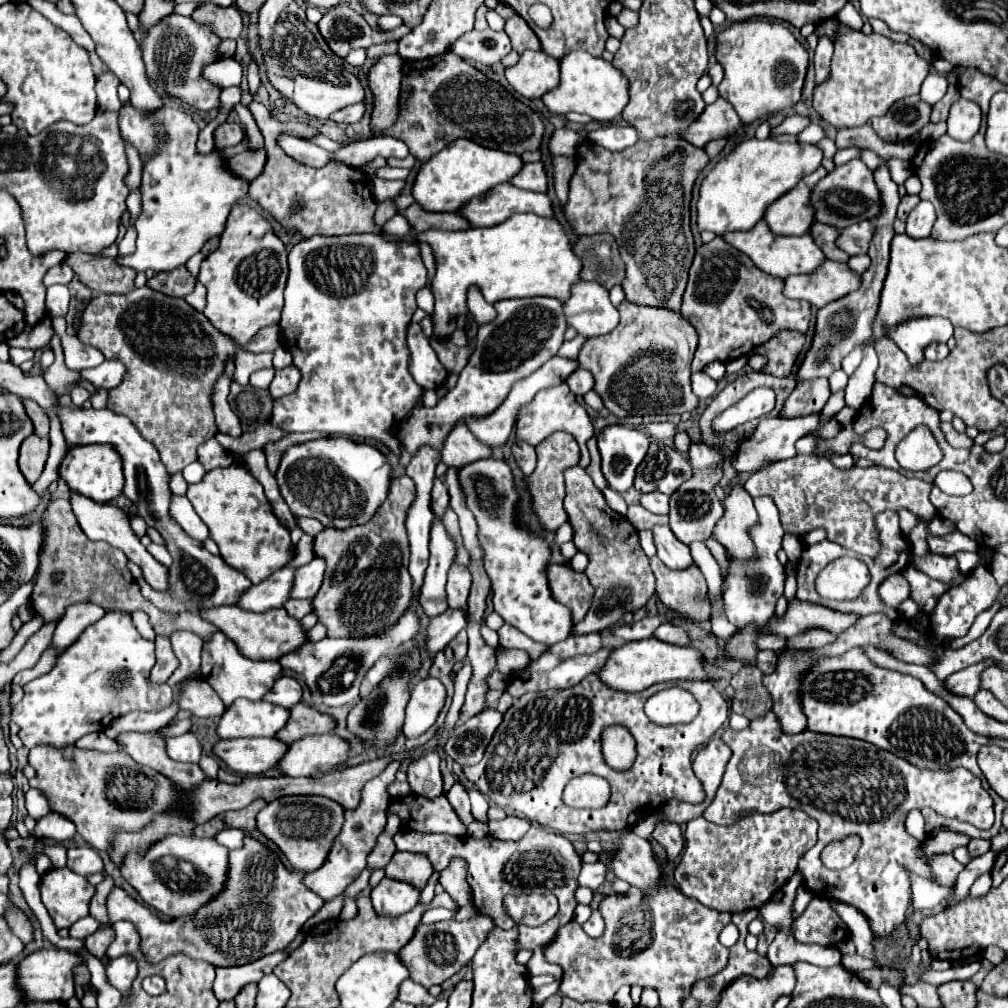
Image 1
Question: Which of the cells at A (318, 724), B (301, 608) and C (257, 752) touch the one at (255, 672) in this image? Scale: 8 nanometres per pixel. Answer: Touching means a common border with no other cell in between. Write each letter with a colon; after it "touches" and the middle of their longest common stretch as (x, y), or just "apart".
A: apart
B: apart
C: apart

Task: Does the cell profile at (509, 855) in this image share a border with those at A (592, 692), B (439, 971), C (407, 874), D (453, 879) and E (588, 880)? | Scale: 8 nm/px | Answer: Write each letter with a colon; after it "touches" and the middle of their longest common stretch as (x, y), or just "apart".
A: touches (550, 829)
B: touches (488, 917)
C: touches (420, 853)
D: touches (466, 875)
E: touches (578, 874)

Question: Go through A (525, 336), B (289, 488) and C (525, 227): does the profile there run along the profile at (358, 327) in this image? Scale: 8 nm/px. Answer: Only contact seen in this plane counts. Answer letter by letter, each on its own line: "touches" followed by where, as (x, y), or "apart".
A: touches (406, 416)
B: touches (341, 435)
C: touches (398, 239)

